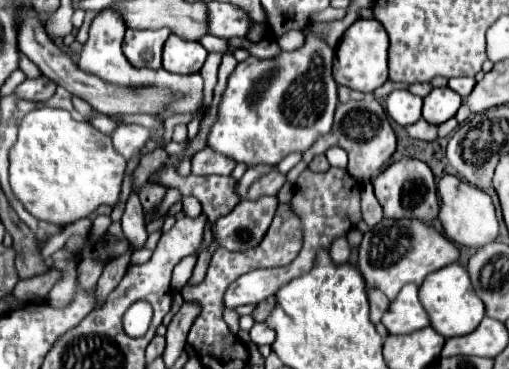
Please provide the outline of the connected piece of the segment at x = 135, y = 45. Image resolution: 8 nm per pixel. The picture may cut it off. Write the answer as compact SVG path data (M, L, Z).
M169 28L159 30L127 30L123 42L123 54L137 68L161 68L161 50L169 38Z

